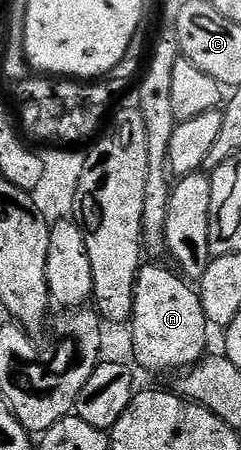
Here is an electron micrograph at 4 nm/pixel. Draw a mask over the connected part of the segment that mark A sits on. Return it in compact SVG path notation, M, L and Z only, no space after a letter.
M146 264L138 271L134 289L134 317L130 319L128 329L130 342L134 345L134 358L144 369L181 372L195 362L201 362L207 353L208 323L197 289L167 266Z

